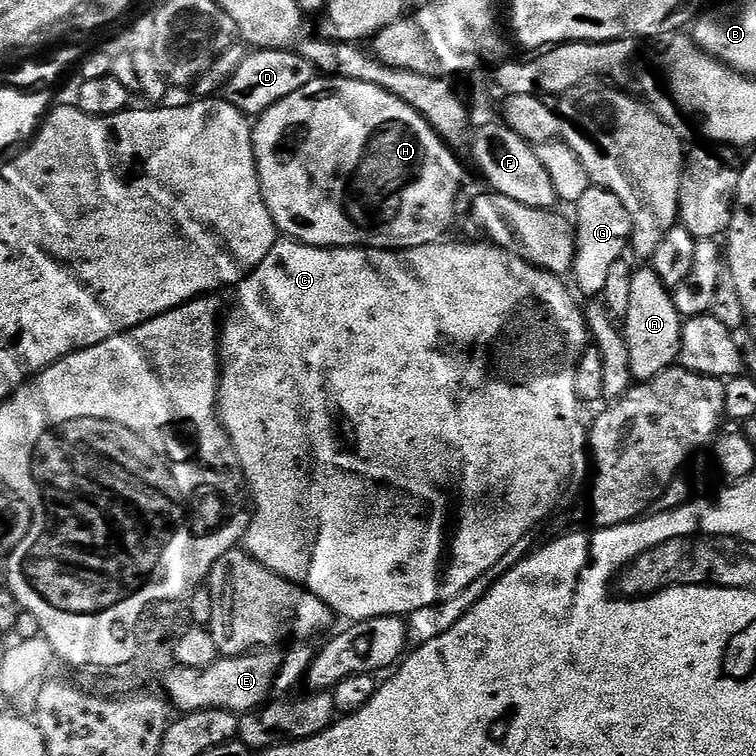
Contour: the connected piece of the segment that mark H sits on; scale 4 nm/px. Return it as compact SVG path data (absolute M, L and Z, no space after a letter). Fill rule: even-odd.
M324 76L311 80L298 94L290 94L290 98L282 98L270 110L266 110L255 121L252 130L252 145L256 169L260 179L262 198L270 210L270 218L274 218L277 233L299 244L309 244L315 248L425 248L428 244L438 244L452 228L452 219L456 216L456 199L460 196L460 187L464 184L464 168L455 151L445 144L442 137L435 132L418 114L418 110L410 110L406 102L394 98L386 90L378 86L370 86L370 82L354 82L337 76Z

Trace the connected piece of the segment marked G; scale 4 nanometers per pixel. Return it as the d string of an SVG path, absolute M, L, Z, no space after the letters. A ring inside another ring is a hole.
M589 186L582 198L574 205L576 220L576 262L571 275L576 276L575 287L585 292L588 298L599 297L605 290L607 273L616 260L623 259L630 246L632 223L620 199L605 188Z

